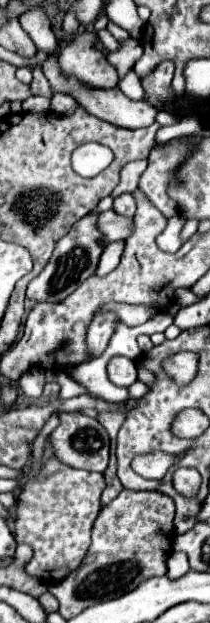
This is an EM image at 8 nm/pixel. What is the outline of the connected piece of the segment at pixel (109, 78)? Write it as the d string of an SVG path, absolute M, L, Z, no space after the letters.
M80 32L66 48L60 48L60 72L64 78L72 76L88 88L114 88L118 84L118 74L108 64L106 54L94 40L94 34Z

